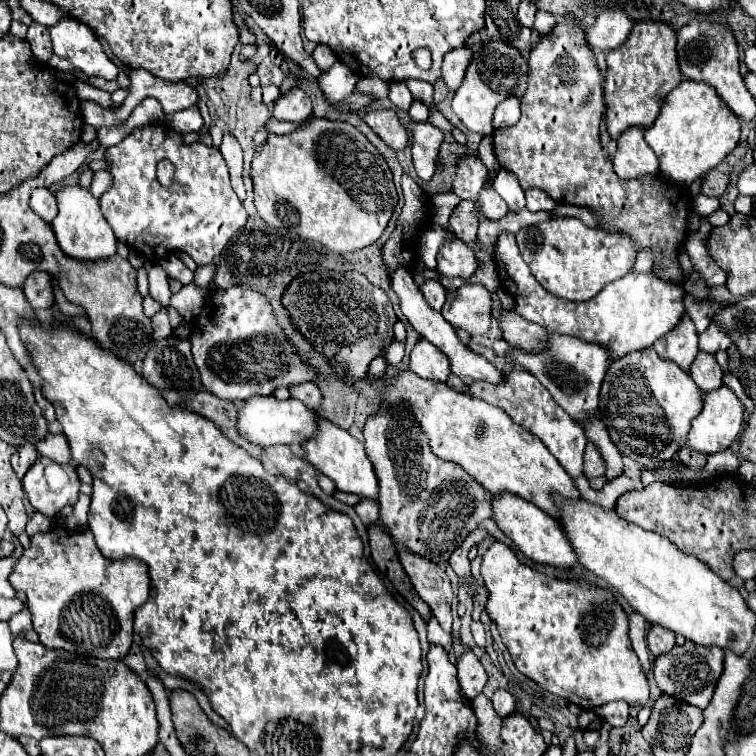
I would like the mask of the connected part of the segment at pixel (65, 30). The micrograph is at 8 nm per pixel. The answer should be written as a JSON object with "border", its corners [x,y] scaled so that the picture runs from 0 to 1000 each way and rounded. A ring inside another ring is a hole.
{"border":[[[78,26],[65,37],[70,71],[91,79],[99,93],[115,101],[131,101],[139,106],[155,106],[157,90],[142,77],[134,56],[123,40],[102,26]]]}

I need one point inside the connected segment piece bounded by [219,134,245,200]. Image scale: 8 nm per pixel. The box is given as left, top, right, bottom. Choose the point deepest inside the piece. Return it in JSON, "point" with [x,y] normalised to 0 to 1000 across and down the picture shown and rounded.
{"point":[306,197]}

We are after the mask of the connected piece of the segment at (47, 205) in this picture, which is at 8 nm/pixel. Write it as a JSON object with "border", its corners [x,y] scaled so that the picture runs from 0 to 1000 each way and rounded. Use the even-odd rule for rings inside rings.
{"border":[[[49,249],[41,254],[41,265],[38,265],[41,278],[57,288],[60,294],[67,294],[75,286],[75,267],[73,259],[62,251],[62,249]]]}

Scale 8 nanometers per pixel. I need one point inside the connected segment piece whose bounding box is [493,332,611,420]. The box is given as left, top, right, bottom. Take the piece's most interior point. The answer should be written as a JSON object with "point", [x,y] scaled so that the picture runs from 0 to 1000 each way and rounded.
{"point":[757,491]}

